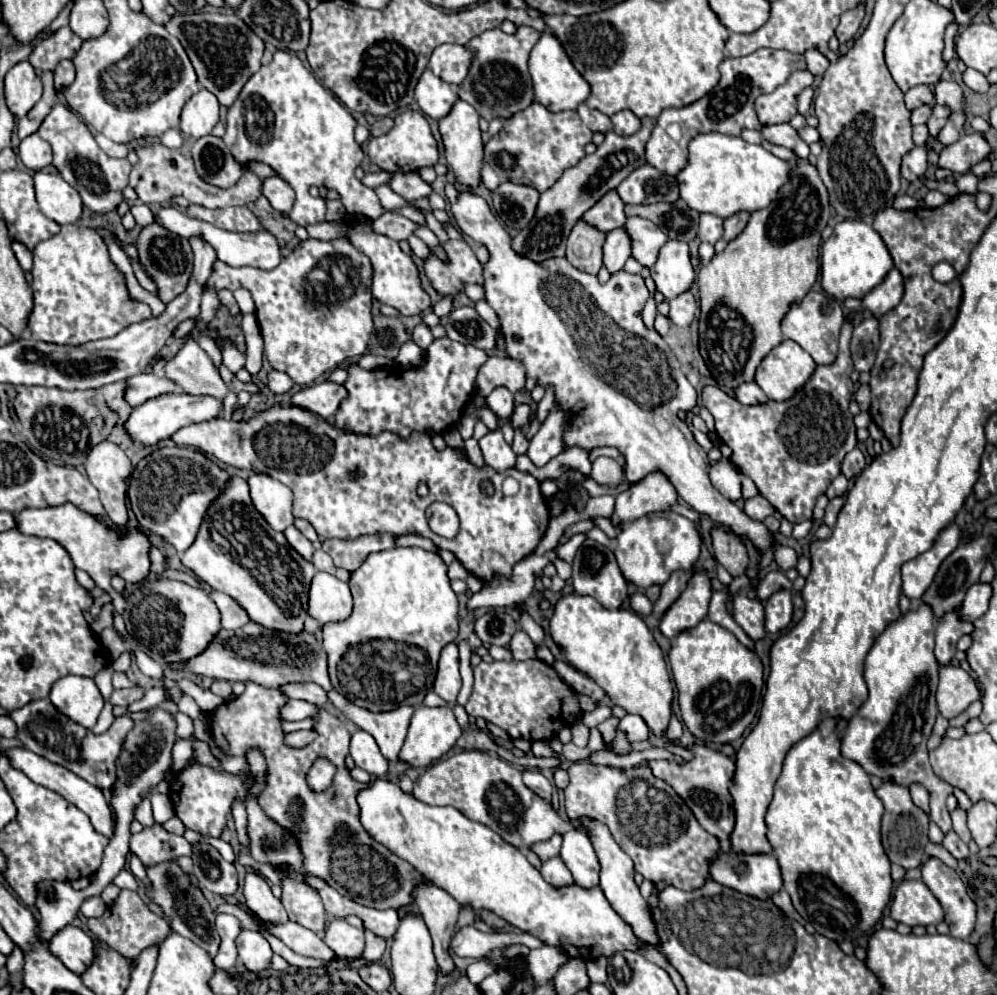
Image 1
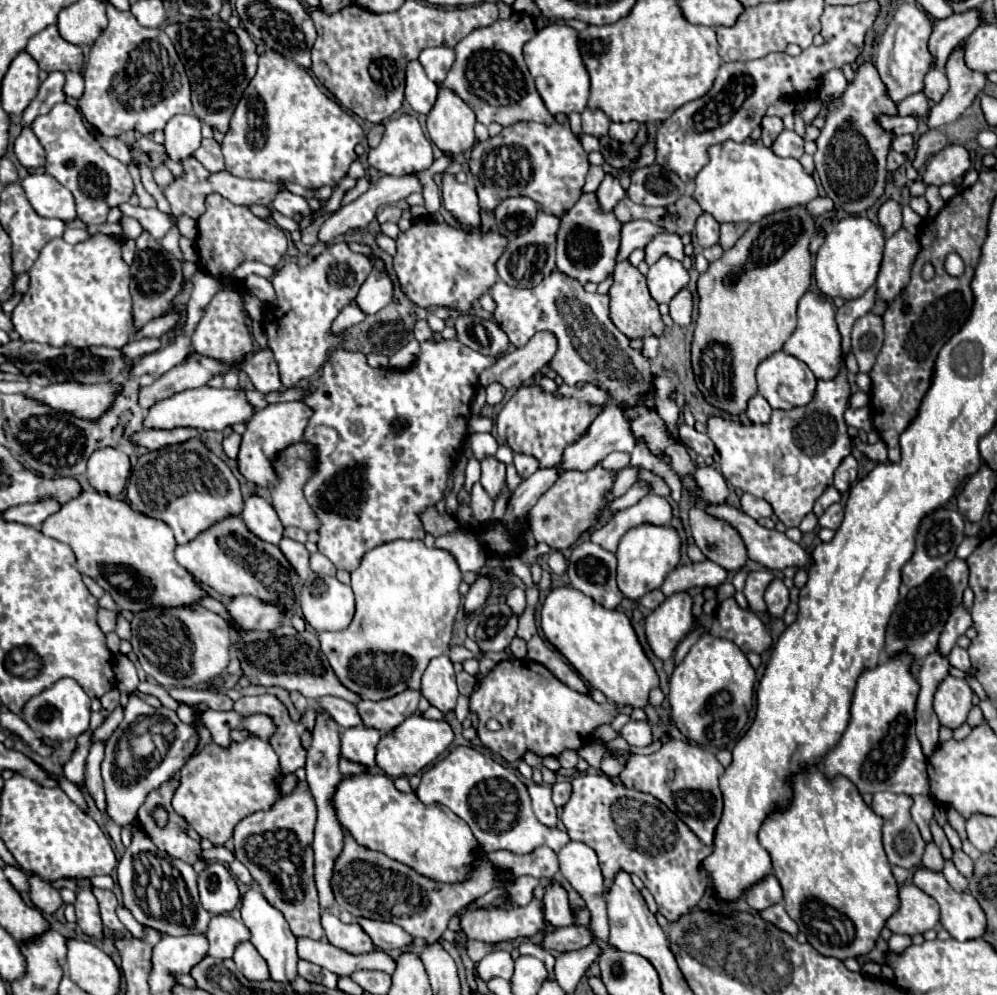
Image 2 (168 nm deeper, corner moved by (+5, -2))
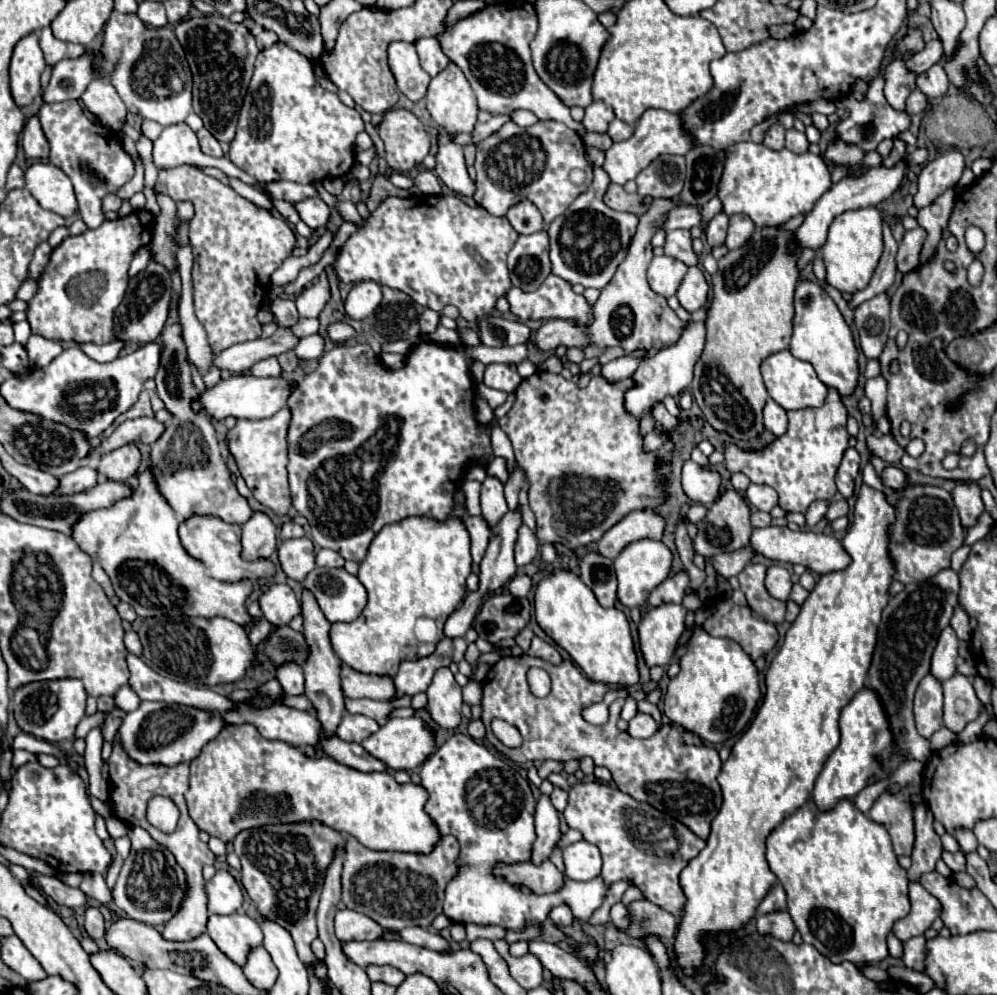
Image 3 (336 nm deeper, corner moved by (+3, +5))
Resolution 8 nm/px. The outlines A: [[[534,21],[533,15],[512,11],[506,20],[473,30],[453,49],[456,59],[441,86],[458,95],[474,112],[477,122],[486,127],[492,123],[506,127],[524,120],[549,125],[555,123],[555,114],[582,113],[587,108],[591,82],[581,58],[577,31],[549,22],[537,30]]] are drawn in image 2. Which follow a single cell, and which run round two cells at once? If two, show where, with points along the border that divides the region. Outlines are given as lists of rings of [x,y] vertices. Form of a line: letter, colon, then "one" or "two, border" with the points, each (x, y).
A: two, border (537, 30), (522, 46), (522, 56), (539, 97), (553, 114)

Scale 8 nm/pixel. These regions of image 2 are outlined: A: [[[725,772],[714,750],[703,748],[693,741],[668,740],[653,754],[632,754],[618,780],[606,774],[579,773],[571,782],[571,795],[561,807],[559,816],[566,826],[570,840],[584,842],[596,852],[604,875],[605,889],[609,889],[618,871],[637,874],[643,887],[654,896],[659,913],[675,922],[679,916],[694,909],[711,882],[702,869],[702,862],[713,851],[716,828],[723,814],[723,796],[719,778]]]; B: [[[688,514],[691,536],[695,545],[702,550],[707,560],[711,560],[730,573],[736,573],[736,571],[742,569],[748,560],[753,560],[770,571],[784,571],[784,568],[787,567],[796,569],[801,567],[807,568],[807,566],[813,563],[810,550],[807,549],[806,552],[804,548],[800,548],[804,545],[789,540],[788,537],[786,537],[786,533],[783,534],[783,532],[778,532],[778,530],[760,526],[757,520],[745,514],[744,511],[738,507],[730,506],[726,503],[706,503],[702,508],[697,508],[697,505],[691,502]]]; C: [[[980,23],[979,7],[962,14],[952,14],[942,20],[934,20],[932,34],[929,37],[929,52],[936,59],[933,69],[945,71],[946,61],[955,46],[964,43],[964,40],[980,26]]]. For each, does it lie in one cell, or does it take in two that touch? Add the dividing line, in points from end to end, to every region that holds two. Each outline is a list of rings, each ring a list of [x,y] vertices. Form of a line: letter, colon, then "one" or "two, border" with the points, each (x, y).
A: two, border (618, 780), (627, 787), (654, 795), (671, 809), (704, 843), (712, 847)
B: two, border (702, 507), (708, 514), (722, 519), (735, 530), (745, 545), (746, 555), (749, 559)
C: one

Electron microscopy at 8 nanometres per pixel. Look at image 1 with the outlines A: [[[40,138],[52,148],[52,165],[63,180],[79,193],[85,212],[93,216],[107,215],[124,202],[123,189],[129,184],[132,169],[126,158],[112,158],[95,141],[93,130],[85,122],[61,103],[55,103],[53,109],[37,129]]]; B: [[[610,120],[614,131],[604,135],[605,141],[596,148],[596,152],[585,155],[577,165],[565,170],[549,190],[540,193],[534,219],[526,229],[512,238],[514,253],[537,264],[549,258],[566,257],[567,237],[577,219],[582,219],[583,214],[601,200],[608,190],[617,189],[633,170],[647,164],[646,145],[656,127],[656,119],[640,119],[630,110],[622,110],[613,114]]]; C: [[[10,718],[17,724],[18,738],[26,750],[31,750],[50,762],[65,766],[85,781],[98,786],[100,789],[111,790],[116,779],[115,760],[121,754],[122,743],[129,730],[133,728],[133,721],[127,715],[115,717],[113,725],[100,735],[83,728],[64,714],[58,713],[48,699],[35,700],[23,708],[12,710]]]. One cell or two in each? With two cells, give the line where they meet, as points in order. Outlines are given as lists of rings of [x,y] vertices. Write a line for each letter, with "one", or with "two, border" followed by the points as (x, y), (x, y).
A: one
B: two, border (642, 119), (640, 128), (631, 135), (621, 135), (613, 131)
C: one

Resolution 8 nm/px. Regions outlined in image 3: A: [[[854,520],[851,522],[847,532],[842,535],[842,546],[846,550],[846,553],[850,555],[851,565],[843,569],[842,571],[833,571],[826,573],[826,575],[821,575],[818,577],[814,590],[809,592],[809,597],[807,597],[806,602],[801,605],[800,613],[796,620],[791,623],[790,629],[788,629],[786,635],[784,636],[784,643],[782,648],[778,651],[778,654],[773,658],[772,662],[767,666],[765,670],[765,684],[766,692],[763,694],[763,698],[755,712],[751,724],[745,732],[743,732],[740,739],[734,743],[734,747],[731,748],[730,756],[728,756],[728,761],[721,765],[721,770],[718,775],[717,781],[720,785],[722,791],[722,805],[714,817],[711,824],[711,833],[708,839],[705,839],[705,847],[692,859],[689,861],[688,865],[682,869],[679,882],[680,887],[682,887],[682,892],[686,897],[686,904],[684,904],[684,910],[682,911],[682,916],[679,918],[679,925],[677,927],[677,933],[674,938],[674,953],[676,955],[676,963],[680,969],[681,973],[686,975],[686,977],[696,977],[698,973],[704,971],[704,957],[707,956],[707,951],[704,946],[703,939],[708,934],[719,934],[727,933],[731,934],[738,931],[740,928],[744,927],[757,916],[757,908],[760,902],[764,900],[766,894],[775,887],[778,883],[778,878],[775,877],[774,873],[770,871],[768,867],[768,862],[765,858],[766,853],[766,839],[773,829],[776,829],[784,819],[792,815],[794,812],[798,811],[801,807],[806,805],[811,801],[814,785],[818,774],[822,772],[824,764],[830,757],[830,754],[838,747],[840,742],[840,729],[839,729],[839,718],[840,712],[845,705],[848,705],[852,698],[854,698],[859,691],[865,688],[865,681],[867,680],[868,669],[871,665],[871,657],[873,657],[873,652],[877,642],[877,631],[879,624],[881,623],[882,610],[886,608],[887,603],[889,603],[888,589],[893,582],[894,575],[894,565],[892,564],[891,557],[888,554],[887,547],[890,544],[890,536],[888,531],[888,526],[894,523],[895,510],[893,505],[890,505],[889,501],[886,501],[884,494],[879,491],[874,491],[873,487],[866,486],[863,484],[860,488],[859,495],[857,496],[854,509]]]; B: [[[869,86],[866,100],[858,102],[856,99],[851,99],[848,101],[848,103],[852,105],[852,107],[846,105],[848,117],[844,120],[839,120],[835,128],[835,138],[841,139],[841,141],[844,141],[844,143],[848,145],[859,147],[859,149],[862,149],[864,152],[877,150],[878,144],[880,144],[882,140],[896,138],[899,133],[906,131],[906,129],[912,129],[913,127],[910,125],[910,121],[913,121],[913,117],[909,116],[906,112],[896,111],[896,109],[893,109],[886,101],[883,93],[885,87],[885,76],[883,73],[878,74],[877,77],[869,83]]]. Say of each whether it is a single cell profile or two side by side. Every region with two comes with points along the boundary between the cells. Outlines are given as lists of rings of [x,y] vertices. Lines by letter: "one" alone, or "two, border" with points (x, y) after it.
A: one
B: one

